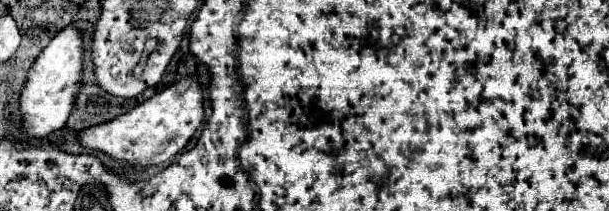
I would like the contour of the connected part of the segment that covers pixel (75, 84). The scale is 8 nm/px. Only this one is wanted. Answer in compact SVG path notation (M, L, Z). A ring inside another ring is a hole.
M72 23L56 33L56 37L38 55L36 63L28 71L26 85L20 95L22 123L28 135L46 137L48 133L66 125L82 87L82 71L84 71L84 35Z

